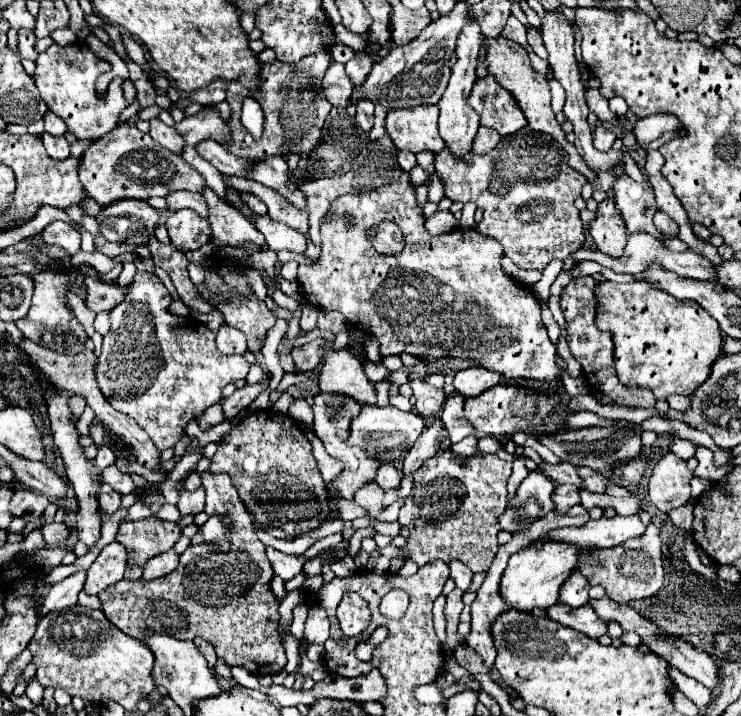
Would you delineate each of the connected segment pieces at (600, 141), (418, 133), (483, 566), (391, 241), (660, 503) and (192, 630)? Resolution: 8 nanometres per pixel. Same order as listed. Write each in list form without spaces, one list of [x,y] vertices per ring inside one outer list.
[[[598,126],[598,128],[594,130],[594,148],[596,148],[596,150],[608,152],[608,150],[612,148],[614,140],[616,140],[616,136],[614,136],[612,130],[606,130],[604,126]]]
[[[416,106],[416,108],[404,108],[404,110],[388,110],[386,112],[386,134],[392,138],[392,142],[398,150],[410,150],[414,154],[428,150],[432,154],[438,154],[442,150],[442,138],[438,134],[436,122],[438,122],[436,106]]]
[[[442,450],[436,452],[432,458],[428,458],[424,466],[414,474],[412,494],[406,498],[398,516],[398,522],[402,526],[408,526],[410,530],[408,546],[404,548],[410,560],[414,560],[418,566],[424,566],[432,560],[442,560],[446,564],[450,564],[452,560],[460,560],[472,572],[486,572],[498,550],[496,534],[502,530],[498,518],[504,514],[508,506],[506,482],[510,474],[512,474],[512,462],[500,460],[496,454],[476,452],[472,456],[460,456],[450,450]]]
[[[382,222],[372,244],[380,254],[400,254],[404,250],[404,236],[396,224]]]
[[[666,452],[654,466],[648,480],[648,492],[654,506],[662,512],[684,506],[690,500],[690,480],[692,470],[688,470],[686,460],[678,458],[674,452]]]
[[[200,474],[202,486],[206,488],[206,514],[208,516],[224,516],[224,522],[236,532],[228,538],[220,538],[214,542],[194,544],[180,556],[182,570],[174,570],[168,576],[156,580],[120,580],[108,588],[104,588],[98,598],[102,602],[102,610],[106,618],[124,634],[142,640],[144,634],[172,634],[180,640],[194,640],[196,636],[212,642],[216,654],[226,660],[228,666],[242,666],[254,676],[274,676],[286,666],[286,654],[278,636],[278,606],[270,582],[274,578],[274,570],[270,560],[266,558],[266,546],[258,540],[256,528],[248,510],[244,510],[242,502],[238,500],[236,488],[232,486],[228,474]]]

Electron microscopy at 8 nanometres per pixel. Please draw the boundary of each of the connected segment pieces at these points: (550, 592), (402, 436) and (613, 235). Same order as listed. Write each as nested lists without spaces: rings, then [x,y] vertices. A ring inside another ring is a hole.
[[[544,540],[542,546],[528,546],[522,552],[512,554],[508,568],[502,576],[500,582],[500,592],[502,598],[508,604],[514,604],[514,608],[530,612],[534,606],[540,608],[550,608],[558,602],[558,592],[560,586],[570,578],[570,574],[574,570],[578,570],[580,566],[580,556],[584,552],[592,552],[590,546],[574,546],[574,544],[566,544],[566,542],[552,542],[552,540]]]
[[[364,404],[362,412],[358,414],[356,420],[352,420],[352,430],[348,444],[350,446],[360,446],[362,450],[368,452],[368,456],[376,460],[388,460],[388,462],[400,462],[404,454],[412,448],[412,444],[418,440],[418,436],[424,432],[426,422],[420,414],[416,412],[402,412],[394,406],[372,406]]]
[[[606,198],[598,204],[596,218],[588,224],[588,232],[594,238],[594,244],[600,252],[610,256],[620,256],[624,252],[628,232],[612,198]]]

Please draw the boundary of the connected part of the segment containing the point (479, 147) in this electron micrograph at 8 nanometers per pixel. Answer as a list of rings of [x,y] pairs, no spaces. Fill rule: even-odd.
[[[480,126],[474,136],[474,142],[472,142],[472,152],[486,154],[488,150],[492,150],[496,146],[496,142],[500,142],[500,134],[496,134],[496,130],[488,130],[488,128]]]

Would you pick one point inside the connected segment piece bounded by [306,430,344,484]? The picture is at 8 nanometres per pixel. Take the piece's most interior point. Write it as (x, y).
(331, 469)

